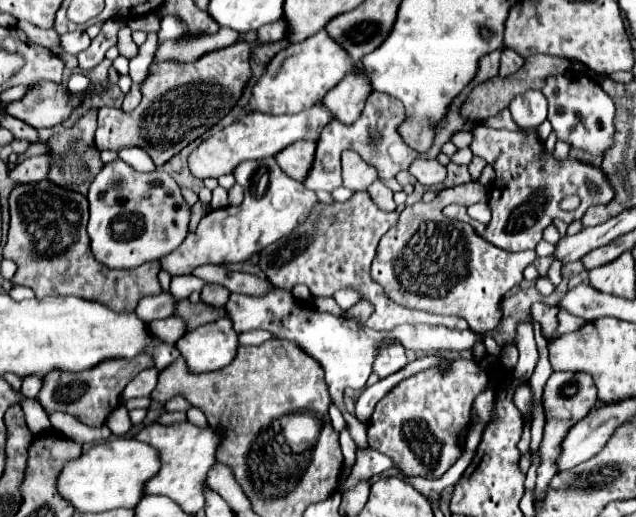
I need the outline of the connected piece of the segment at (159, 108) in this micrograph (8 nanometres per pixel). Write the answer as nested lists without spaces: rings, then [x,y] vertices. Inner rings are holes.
[[[275,21],[257,31],[255,41],[237,41],[235,45],[209,51],[193,63],[181,61],[161,61],[153,63],[147,79],[141,83],[141,103],[135,111],[123,113],[115,107],[99,109],[99,129],[95,133],[97,149],[113,149],[119,151],[123,147],[137,145],[145,149],[157,167],[167,163],[173,155],[177,155],[183,147],[199,139],[209,127],[219,123],[239,101],[245,85],[251,79],[249,57],[255,45],[265,45],[273,41],[287,39],[289,29],[287,21]]]

